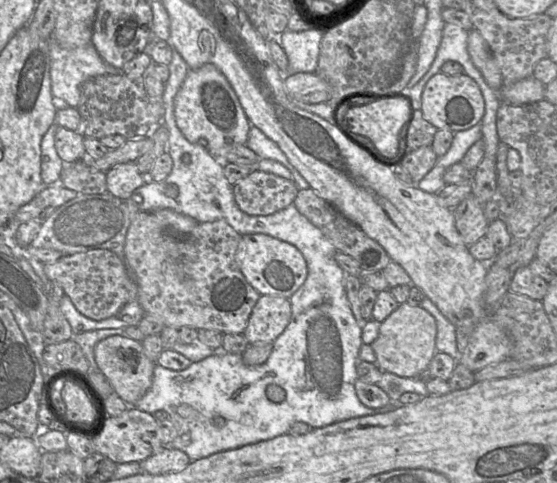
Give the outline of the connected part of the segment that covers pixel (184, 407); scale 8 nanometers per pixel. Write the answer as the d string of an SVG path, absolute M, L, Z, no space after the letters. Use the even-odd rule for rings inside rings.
M174 115L171 116L171 128L167 129L169 132L167 153L172 158L173 168L165 180L161 182L147 181L145 184L139 187L131 196L132 202L137 204L139 209L143 212L153 212L158 209L171 209L177 213L193 218L198 223L224 220L241 236L250 234L265 234L281 241L287 242L295 246L302 253L307 264L308 274L302 286L292 296L288 298L292 310L290 322L285 328L285 330L272 343L271 354L264 364L259 366L247 366L243 363L242 354L225 353L222 351L222 349L206 359L203 359L196 363L192 363L188 368L181 371L173 371L156 364L151 387L145 393L145 395L135 403L135 405L130 406L151 414L157 411L164 411L169 415L169 419L174 423L178 433L177 437L171 442L171 444L169 446L164 447L178 449L185 452L192 462L209 457L210 455L219 453L221 451L236 449L245 445L258 443L260 441L266 441L287 434L291 425L295 422L304 422L308 424L312 429L317 429L355 417L387 413L401 407L402 405L398 400L391 399L390 403L386 406L378 409L372 409L363 405L357 397L355 390L355 382L357 380L357 364L360 361L359 351L361 346L363 345L361 337L362 328L358 325L353 316L344 288L344 277L346 273L339 267L339 265L335 261L334 255L337 250L332 245L332 243L323 235L323 233L316 226L314 226L305 216L303 216L296 209L293 203L287 206L285 209L282 209L274 214L267 216L253 216L243 212L235 202L233 194L233 185L228 182L224 175L224 163L213 157L204 147L189 142L178 129Z

